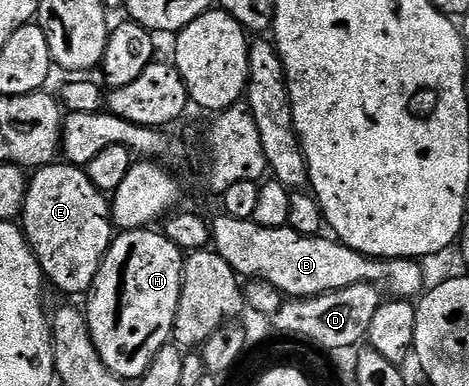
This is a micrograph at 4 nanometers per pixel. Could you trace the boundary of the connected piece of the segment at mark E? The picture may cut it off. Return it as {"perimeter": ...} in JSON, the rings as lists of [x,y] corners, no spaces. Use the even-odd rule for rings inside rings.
{"perimeter":[[[55,163],[52,165],[45,165],[42,169],[33,170],[32,176],[29,178],[30,186],[26,192],[26,198],[24,199],[24,207],[22,208],[22,216],[20,218],[20,228],[23,233],[26,234],[26,241],[30,244],[30,249],[36,255],[36,259],[40,263],[42,268],[43,278],[47,282],[50,281],[59,289],[62,293],[67,293],[67,298],[78,299],[86,295],[92,287],[93,279],[96,278],[96,273],[100,270],[101,261],[104,259],[106,253],[109,250],[110,242],[114,240],[116,236],[116,226],[112,220],[112,205],[108,200],[107,194],[102,193],[92,183],[92,179],[86,174],[85,168],[69,163]]]}

